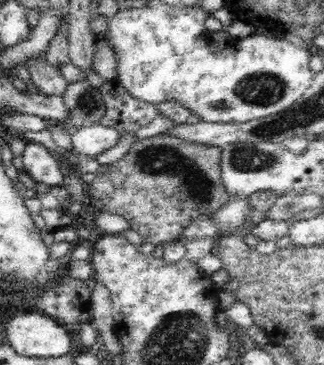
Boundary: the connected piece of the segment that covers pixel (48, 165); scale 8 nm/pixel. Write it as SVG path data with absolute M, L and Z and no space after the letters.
M28 141L24 153L21 155L24 163L23 171L28 173L36 182L42 182L42 184L48 184L51 187L58 187L64 184L63 174L60 174L59 163L54 160L56 156L48 154L48 149L42 146L40 143L34 143Z

